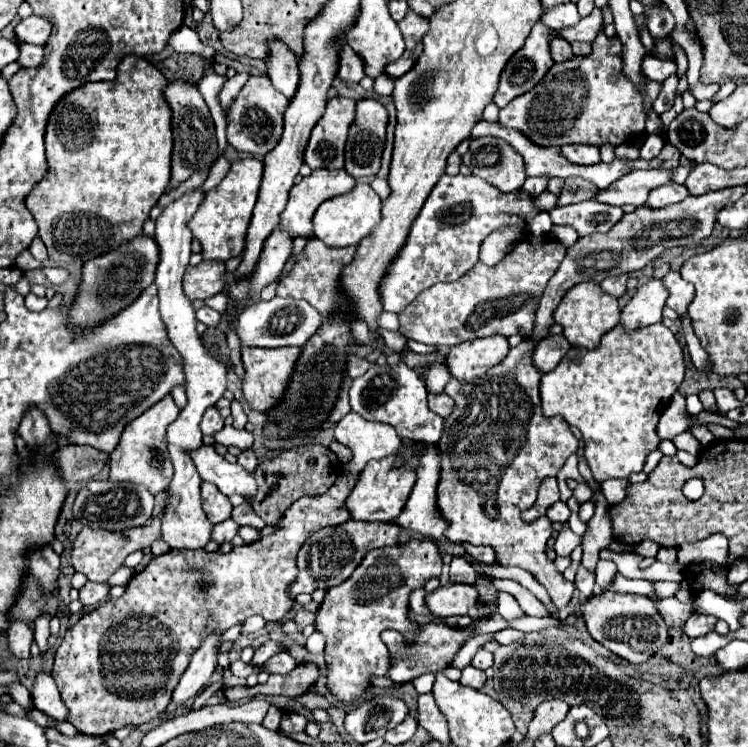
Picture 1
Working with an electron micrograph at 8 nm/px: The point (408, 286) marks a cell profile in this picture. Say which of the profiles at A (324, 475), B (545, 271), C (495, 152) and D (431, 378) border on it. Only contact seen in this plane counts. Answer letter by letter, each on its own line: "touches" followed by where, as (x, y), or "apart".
A: apart
B: touches (435, 284)
C: touches (494, 184)
D: apart

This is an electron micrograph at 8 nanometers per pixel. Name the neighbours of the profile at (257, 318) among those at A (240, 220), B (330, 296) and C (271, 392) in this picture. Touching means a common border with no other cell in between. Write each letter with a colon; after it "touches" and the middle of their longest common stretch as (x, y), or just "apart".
A: apart
B: touches (304, 300)
C: touches (271, 347)

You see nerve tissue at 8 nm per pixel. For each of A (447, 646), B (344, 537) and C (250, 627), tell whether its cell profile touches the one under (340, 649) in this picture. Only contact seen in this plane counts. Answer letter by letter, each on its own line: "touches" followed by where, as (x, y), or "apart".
A: touches (404, 640)
B: touches (367, 555)
C: apart

